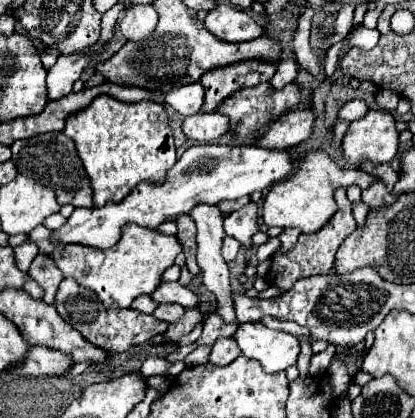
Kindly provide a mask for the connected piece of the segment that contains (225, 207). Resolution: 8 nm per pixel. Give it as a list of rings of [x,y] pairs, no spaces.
[[[241,197],[241,199],[235,199],[235,201],[221,201],[217,207],[219,207],[223,213],[231,213],[231,211],[241,209],[241,207],[247,205],[249,201],[251,201],[251,197]]]

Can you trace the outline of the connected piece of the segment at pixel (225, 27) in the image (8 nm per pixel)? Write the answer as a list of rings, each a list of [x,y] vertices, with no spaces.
[[[217,5],[217,9],[213,9],[207,17],[205,17],[205,27],[223,41],[229,43],[241,43],[241,41],[251,41],[259,35],[263,35],[263,27],[259,23],[255,23],[255,19],[233,7],[233,5]]]

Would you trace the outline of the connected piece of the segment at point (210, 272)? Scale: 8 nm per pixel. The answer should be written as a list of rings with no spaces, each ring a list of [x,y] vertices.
[[[197,205],[189,215],[197,223],[197,263],[201,267],[203,285],[211,293],[215,293],[217,305],[219,305],[217,313],[223,317],[223,321],[231,323],[237,317],[235,317],[235,311],[231,307],[233,303],[231,303],[231,287],[229,287],[229,269],[227,269],[227,263],[221,257],[221,243],[223,243],[223,237],[225,237],[223,215],[221,215],[221,211],[217,207],[211,207],[211,205]]]

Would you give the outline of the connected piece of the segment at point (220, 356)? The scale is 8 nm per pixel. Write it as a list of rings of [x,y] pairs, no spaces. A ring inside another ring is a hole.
[[[223,337],[219,341],[215,341],[213,351],[211,351],[211,363],[213,365],[229,365],[231,361],[235,361],[241,355],[241,351],[237,349],[237,343],[233,337]]]

